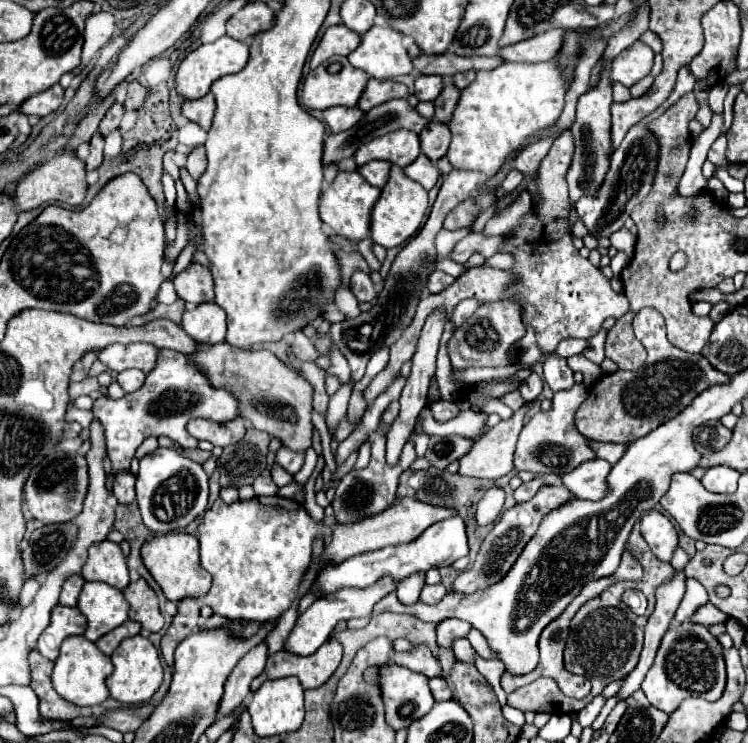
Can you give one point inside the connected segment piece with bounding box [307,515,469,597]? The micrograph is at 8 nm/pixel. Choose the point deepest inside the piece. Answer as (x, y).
(441, 544)

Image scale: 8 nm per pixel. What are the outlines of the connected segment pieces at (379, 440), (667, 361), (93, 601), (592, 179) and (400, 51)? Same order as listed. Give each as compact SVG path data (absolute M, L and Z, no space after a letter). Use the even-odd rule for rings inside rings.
M375 431L373 435L369 435L369 441L373 443L371 447L371 461L367 467L363 469L353 469L349 471L341 481L339 485L335 487L335 499L331 503L333 511L335 511L335 521L337 523L355 523L355 521L361 521L361 519L367 519L371 515L377 515L379 511L385 511L387 507L391 507L395 503L395 493L397 493L397 487L399 487L399 475L409 469L409 465L417 459L417 453L415 453L415 445L413 441L407 441L405 447L403 447L403 455L401 455L401 463L397 467L389 467L385 463L385 433L381 431Z
M645 307L633 319L635 337L649 349L647 361L637 371L615 371L603 375L591 389L587 401L575 413L575 425L581 435L607 443L631 443L681 413L701 391L729 379L711 367L703 355L691 355L667 341L665 321L659 311Z
M103 581L85 583L77 607L87 617L85 637L89 641L97 641L101 635L125 623L129 613L129 603L123 593Z
M645 3L645 7L641 7L641 11L635 17L635 25L629 31L619 31L617 35L613 35L613 39L609 39L607 49L605 49L605 53L599 59L601 73L599 73L597 85L587 89L577 101L577 121L571 127L573 137L575 137L575 155L573 155L573 163L571 163L569 171L567 171L571 207L577 203L579 197L595 195L597 187L601 185L601 179L605 177L605 171L609 167L609 155L611 155L611 147L609 147L609 131L611 131L609 107L613 103L613 99L611 99L611 61L623 49L631 47L633 41L637 41L643 31L647 31L647 21L649 21L649 5Z
M373 25L363 33L359 47L349 53L349 63L375 79L393 79L413 71L411 57L401 43L401 35L391 27Z

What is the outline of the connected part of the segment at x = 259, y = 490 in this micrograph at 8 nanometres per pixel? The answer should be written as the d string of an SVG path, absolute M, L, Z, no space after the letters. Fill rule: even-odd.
M265 469L257 475L257 479L253 481L253 489L255 489L255 495L277 495L277 491L279 491L279 487L271 479L269 469Z

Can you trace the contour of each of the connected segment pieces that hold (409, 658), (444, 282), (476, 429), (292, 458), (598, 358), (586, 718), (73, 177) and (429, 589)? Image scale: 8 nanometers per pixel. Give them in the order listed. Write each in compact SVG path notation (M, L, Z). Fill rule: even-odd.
M425 643L411 645L411 651L403 651L403 653L393 655L393 663L403 665L403 667L407 667L407 669L411 669L411 671L423 673L423 675L427 675L429 679L441 675L439 657L435 657Z
M433 271L433 275L429 277L429 291L439 293L445 287L449 287L453 281L455 281L455 277L451 277L447 273L441 273L441 271Z
M423 409L419 419L423 419L423 427L427 435L459 435L471 441L477 441L485 433L485 421L487 413L481 411L461 411L455 419L447 423L437 423L433 417L429 417L431 411Z
M283 445L283 447L277 451L275 461L277 461L283 469L287 469L291 475L295 475L295 473L303 467L305 453L303 453L303 451L291 451L289 447L285 447L285 445Z
M601 329L595 337L591 337L589 339L589 347L583 351L583 355L589 359L589 361L593 361L593 363L601 363L603 359L605 359L605 353L603 353L603 345L605 345L605 331Z
M597 695L585 709L581 709L581 711L579 711L579 721L581 721L581 725L583 725L583 727L591 725L591 723L597 719L597 715L599 715L599 711L601 711L603 705L605 705L605 697L603 697L603 695Z
M59 151L53 159L39 163L33 171L29 171L17 185L15 201L19 211L35 209L47 201L63 201L67 205L81 205L87 193L87 179L85 179L85 163L73 151Z
M437 583L437 585L425 585L423 591L421 591L421 601L427 603L427 605L433 605L433 603L439 603L445 595L447 595L447 589L445 589L443 583Z

